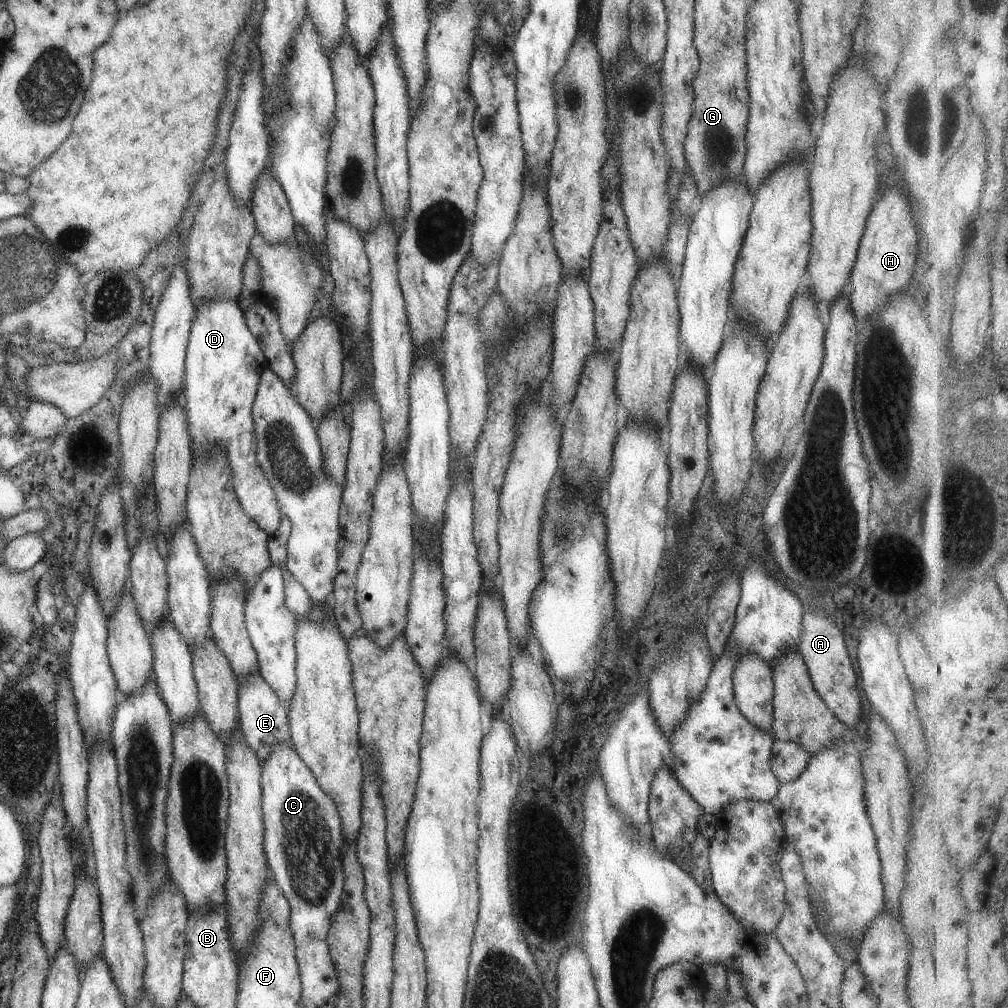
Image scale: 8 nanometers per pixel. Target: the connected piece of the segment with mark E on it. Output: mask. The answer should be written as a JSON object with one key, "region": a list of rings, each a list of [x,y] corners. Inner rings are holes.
{"region":[[[254,673],[248,675],[243,681],[238,682],[238,695],[236,707],[238,710],[238,728],[243,733],[244,741],[256,754],[259,762],[263,761],[271,752],[274,745],[289,742],[288,737],[288,712],[281,704],[279,697],[271,690],[271,687]]]}

